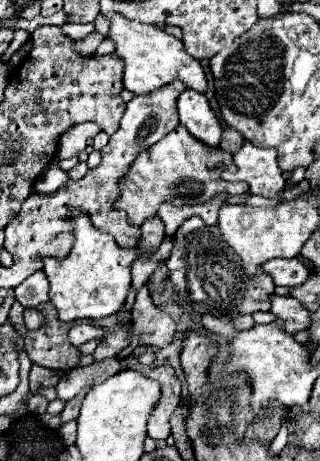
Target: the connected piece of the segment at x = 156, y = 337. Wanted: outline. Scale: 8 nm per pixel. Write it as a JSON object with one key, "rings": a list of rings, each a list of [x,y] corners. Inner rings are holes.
{"rings":[[[142,286],[136,294],[132,308],[132,342],[118,356],[130,356],[137,346],[154,346],[164,348],[174,340],[176,324],[168,314],[162,314],[150,298],[148,286]]]}

